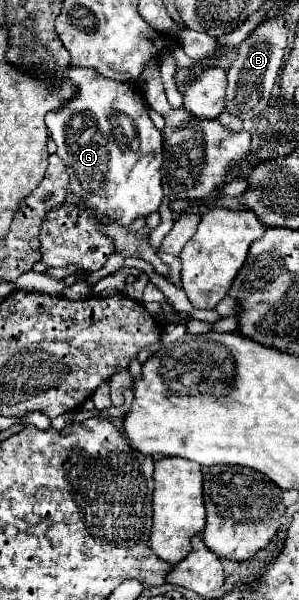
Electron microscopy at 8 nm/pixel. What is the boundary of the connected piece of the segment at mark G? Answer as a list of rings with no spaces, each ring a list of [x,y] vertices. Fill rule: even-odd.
[[[71,67],[67,77],[79,85],[79,95],[67,101],[61,109],[45,115],[45,125],[51,133],[51,139],[57,145],[57,155],[63,159],[69,173],[69,189],[79,195],[89,209],[95,209],[101,215],[107,215],[121,225],[131,225],[139,215],[151,215],[159,209],[163,201],[161,189],[161,165],[163,165],[163,143],[161,131],[153,125],[147,113],[147,103],[137,85],[119,83],[107,77],[101,77],[93,69]]]

